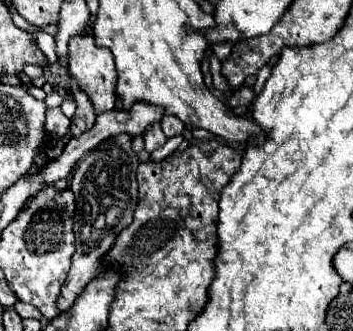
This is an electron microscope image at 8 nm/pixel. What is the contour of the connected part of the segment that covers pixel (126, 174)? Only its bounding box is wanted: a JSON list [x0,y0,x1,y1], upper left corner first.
[58,135,138,311]

